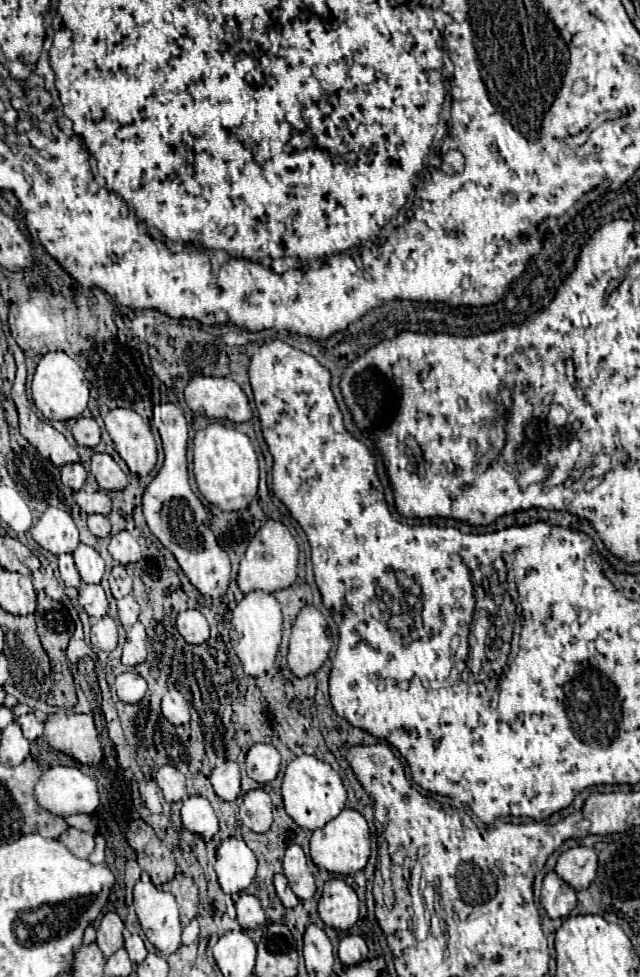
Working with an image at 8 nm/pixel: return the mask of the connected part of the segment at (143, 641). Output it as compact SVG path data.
M137 621L129 631L127 631L127 641L123 645L123 655L121 661L123 665L139 665L147 657L147 633L145 627Z

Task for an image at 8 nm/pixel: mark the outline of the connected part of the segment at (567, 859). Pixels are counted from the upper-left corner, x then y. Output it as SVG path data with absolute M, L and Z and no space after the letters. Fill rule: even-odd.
M571 847L563 851L555 865L557 875L577 891L587 889L597 875L597 853L591 847Z

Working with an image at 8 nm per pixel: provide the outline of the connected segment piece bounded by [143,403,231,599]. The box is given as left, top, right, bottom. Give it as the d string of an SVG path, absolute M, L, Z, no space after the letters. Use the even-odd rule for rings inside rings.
M157 405L153 409L153 425L159 429L159 435L163 439L163 451L165 461L157 477L147 485L143 493L143 513L145 521L151 529L151 533L161 541L165 549L169 549L177 563L181 565L183 573L191 581L195 589L199 589L201 595L219 599L227 593L229 581L231 581L231 561L225 549L215 539L211 527L209 527L209 513L199 501L199 497L191 491L189 485L189 473L187 473L187 421L183 413L173 405Z

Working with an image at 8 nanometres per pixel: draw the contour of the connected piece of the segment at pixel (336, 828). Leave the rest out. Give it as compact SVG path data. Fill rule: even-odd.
M343 809L333 821L311 835L311 859L319 869L327 869L335 875L353 875L361 871L369 861L371 831L365 817L355 809Z

